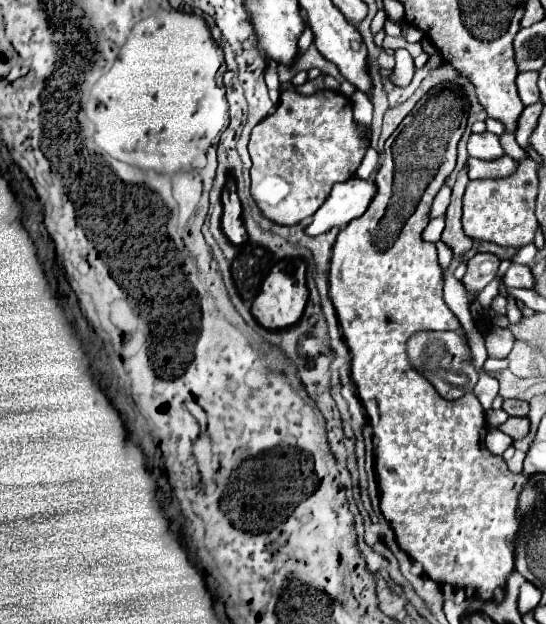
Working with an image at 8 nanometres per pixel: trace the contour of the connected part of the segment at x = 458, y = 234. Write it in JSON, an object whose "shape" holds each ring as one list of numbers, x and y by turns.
{"shape":[[466,166,462,168,462,172,458,174,458,180,452,188,452,202,446,210,446,228,442,232,442,238,446,246,452,248,452,256,454,258,462,258,470,248,472,248,472,240,466,238,464,230,462,230,462,196,464,196,464,188,468,184,468,174,466,174]]}

